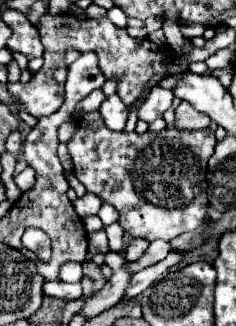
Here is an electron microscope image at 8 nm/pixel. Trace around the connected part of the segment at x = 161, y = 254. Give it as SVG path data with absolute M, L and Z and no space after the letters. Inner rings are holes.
M161 240L151 242L151 246L147 248L147 252L145 252L137 262L129 262L127 268L129 268L129 272L135 274L135 272L139 272L139 270L143 270L143 268L149 268L149 266L161 262L169 252L171 252L169 242L161 242Z

